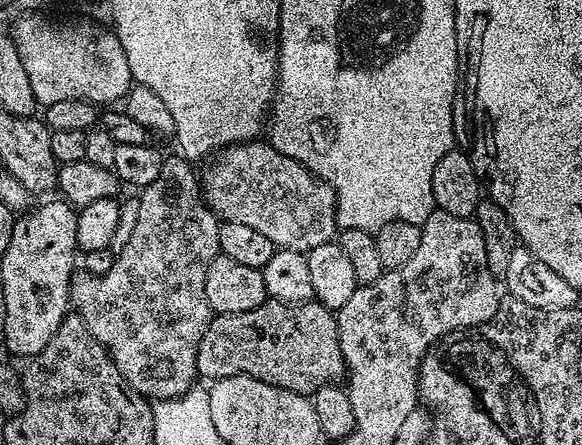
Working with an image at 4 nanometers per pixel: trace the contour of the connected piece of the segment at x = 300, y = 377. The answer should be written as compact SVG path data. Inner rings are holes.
M266 299L255 311L242 313L223 313L214 316L199 339L197 356L197 376L212 383L243 374L244 377L259 379L287 391L312 395L325 385L340 382L347 370L343 351L339 347L339 331L334 310L318 305L316 300L306 301L303 305L289 305L286 301Z

